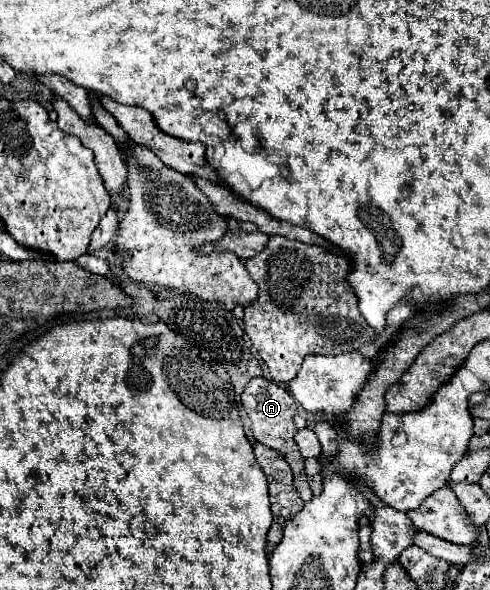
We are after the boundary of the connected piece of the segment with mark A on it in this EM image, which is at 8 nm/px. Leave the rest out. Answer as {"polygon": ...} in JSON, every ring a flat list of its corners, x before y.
{"polygon":[[255,377,255,379,251,379,247,383,241,399,243,399,243,407,245,407,247,415,253,421,253,437,255,437,255,441,259,441,259,443,263,443,263,445,279,451,287,459,287,463,293,469,295,489,299,491,299,495,301,495,303,501,311,501,313,493,309,489,307,475,303,471,303,457,299,453,299,447,297,447,295,439,293,439,295,433,297,433,297,429,293,425,293,415,297,413,297,405,295,405,293,397,289,395,289,391,285,391,283,387,279,387,277,383,265,379,265,377]]}

